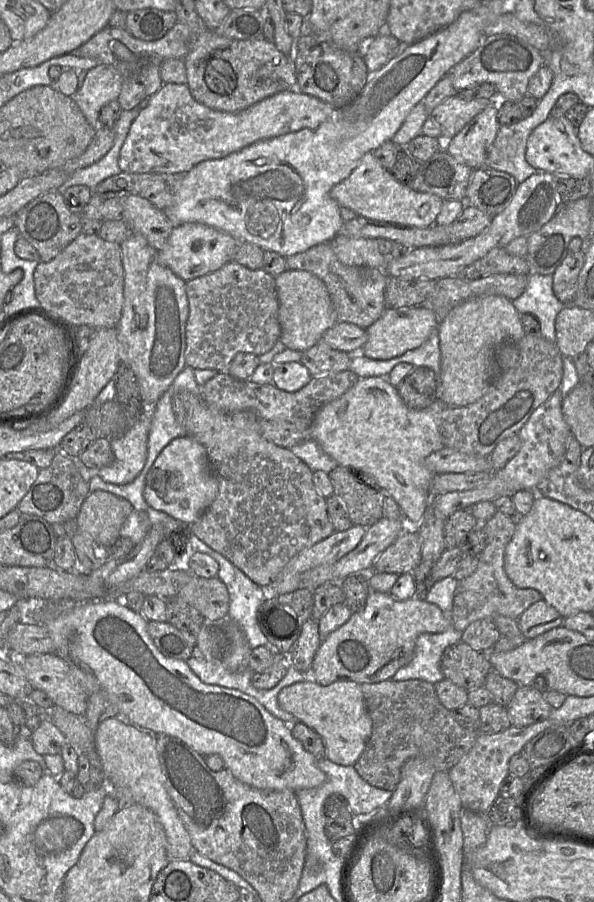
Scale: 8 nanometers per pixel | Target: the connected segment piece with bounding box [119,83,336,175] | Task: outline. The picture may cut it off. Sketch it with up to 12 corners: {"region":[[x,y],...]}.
{"region":[[164,83],[131,124],[119,167],[185,174],[333,118],[279,92],[237,113]]}

